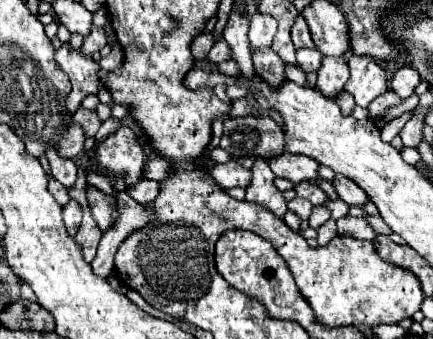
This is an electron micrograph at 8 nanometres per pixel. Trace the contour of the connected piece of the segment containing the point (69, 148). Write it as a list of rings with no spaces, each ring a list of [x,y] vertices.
[[[69,125],[67,133],[59,139],[57,153],[63,159],[73,159],[73,157],[77,157],[83,151],[83,143],[85,143],[83,129],[79,129],[79,125]]]

